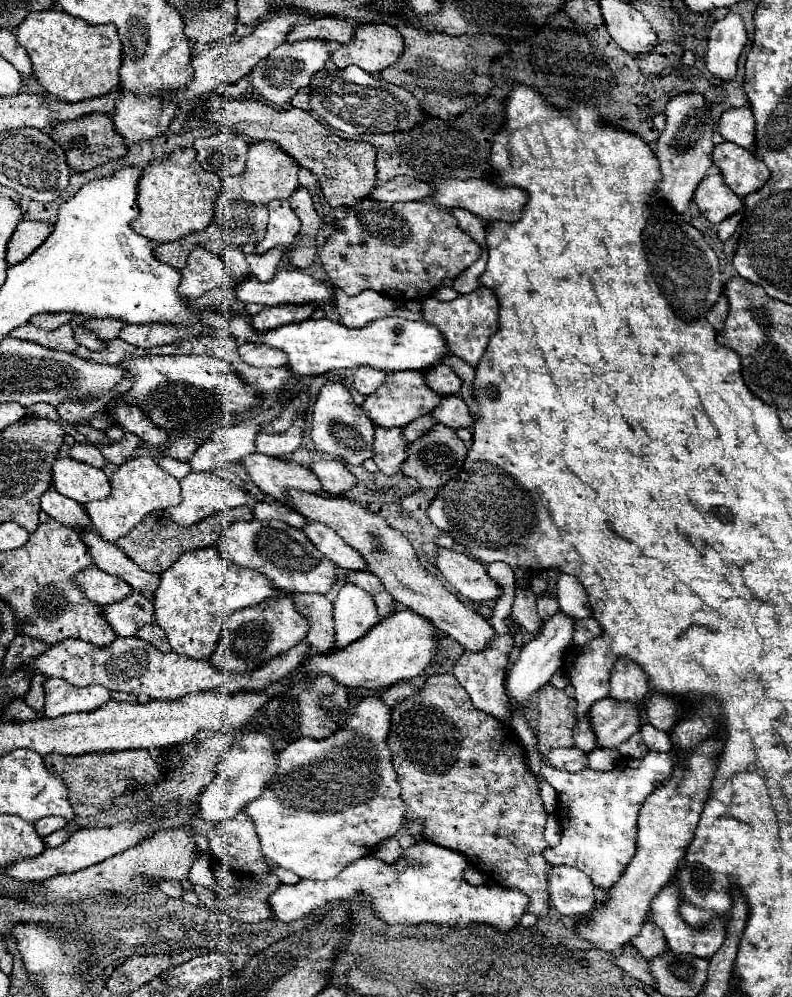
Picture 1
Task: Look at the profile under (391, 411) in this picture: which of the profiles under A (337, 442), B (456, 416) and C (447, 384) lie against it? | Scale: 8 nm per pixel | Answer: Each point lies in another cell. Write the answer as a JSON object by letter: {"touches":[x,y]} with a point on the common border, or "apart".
{"A":{"touches":[368,416]},"B":{"touches":[437,405]},"C":{"touches":[428,385]}}

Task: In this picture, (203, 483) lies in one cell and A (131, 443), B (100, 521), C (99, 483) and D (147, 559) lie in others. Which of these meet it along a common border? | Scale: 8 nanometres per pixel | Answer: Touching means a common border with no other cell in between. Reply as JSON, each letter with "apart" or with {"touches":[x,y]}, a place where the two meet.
{"A":"apart","B":{"touches":[181,497]},"C":"apart","D":{"touches":[201,519]}}

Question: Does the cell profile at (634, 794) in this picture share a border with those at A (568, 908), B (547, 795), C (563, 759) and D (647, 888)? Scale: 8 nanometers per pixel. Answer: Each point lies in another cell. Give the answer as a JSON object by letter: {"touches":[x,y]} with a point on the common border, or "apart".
{"A":{"touches":[584,873]},"B":{"touches":[554,789]},"C":{"touches":[561,769]},"D":{"touches":[636,846]}}

